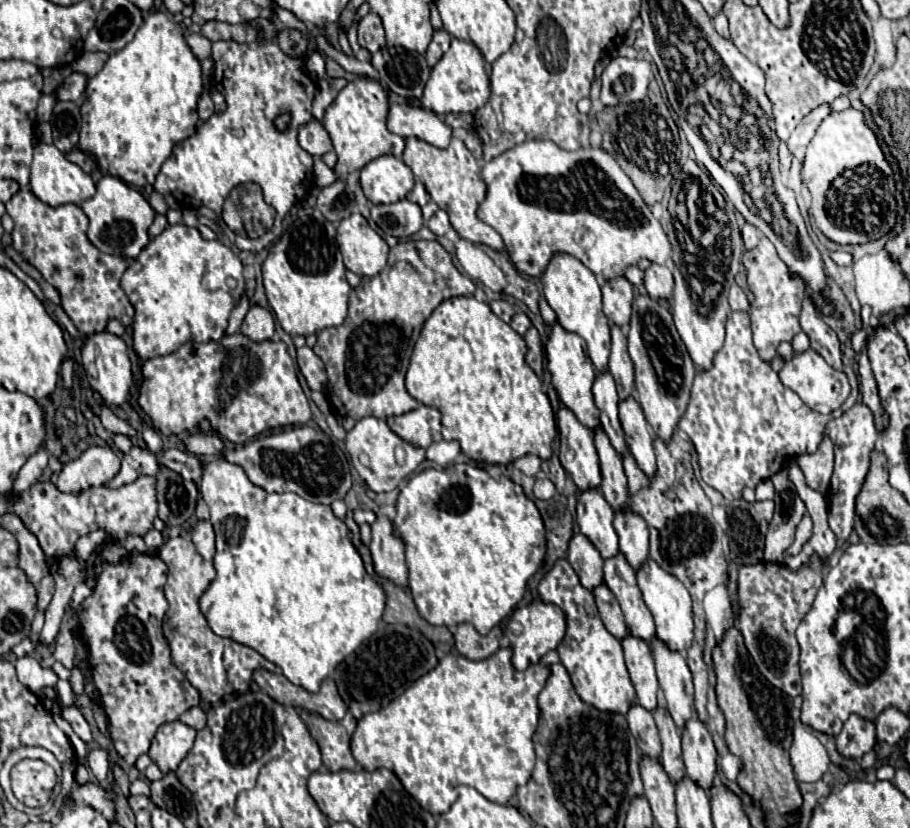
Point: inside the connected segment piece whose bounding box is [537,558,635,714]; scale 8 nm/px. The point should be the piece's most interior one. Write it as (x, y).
(593, 657)

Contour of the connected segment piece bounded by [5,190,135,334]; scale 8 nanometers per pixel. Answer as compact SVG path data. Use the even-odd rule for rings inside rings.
M19 190L7 204L7 214L13 218L13 248L23 256L25 262L35 266L43 278L59 292L61 306L71 318L71 322L77 326L81 334L93 334L107 328L109 318L117 318L123 322L123 326L129 326L133 320L133 306L127 300L125 292L119 286L119 280L123 272L127 270L127 260L121 256L111 256L99 252L89 240L87 240L87 216L83 216L83 210L75 204L63 204L63 206L49 206L43 204L31 190Z

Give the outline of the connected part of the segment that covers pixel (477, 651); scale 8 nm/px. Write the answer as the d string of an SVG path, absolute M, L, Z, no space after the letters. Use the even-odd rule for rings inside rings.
M459 624L453 638L455 638L455 648L459 654L467 656L469 660L485 660L499 648L501 634L503 632L499 626L483 636L471 624Z

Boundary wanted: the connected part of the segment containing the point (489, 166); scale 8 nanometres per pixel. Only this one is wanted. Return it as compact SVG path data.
M531 140L531 142L523 142L523 144L517 144L515 148L499 154L497 158L489 160L483 164L481 168L481 178L483 182L487 184L487 192L485 192L485 200L479 204L477 208L477 218L483 220L485 224L489 224L491 228L495 228L499 232L499 236L503 238L503 244L505 244L505 250L509 252L509 258L511 262L515 264L515 268L519 272L525 272L527 276L541 276L543 268L549 264L551 256L555 252L567 252L575 258L579 258L597 278L601 280L607 280L611 276L623 276L625 274L625 268L629 264L637 264L637 260L641 258L647 258L647 260L655 260L657 264L665 264L667 258L671 258L671 244L667 240L667 234L663 232L659 220L651 214L651 208L643 202L643 198L639 196L637 188L633 186L633 182L629 180L629 176L621 170L621 166L617 164L617 160L613 158L613 154L609 154L607 150L603 148L593 148L593 146L587 146L587 148L579 148L579 150L573 150L573 152L567 152L563 148L559 148L557 144L549 142L549 140Z

